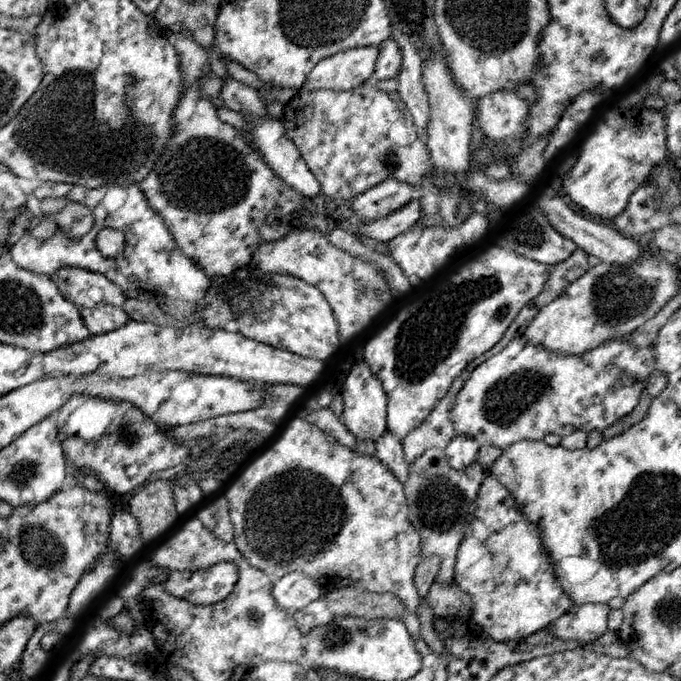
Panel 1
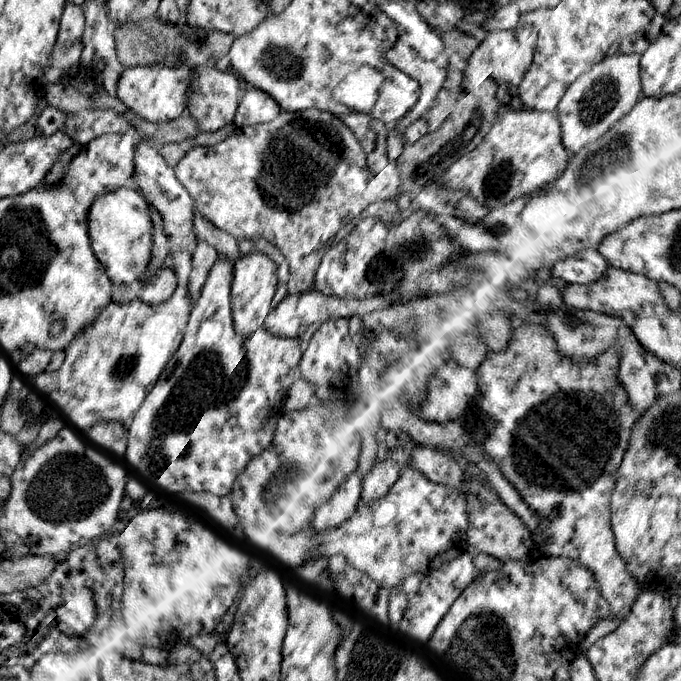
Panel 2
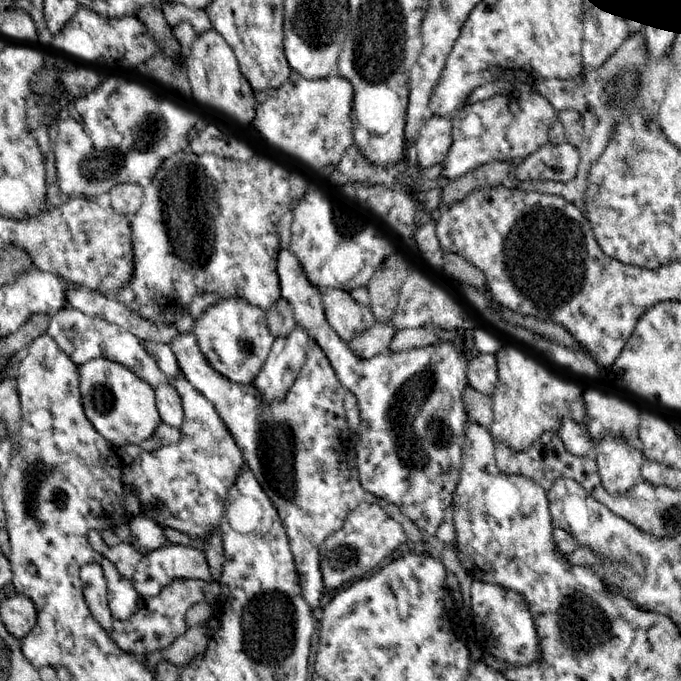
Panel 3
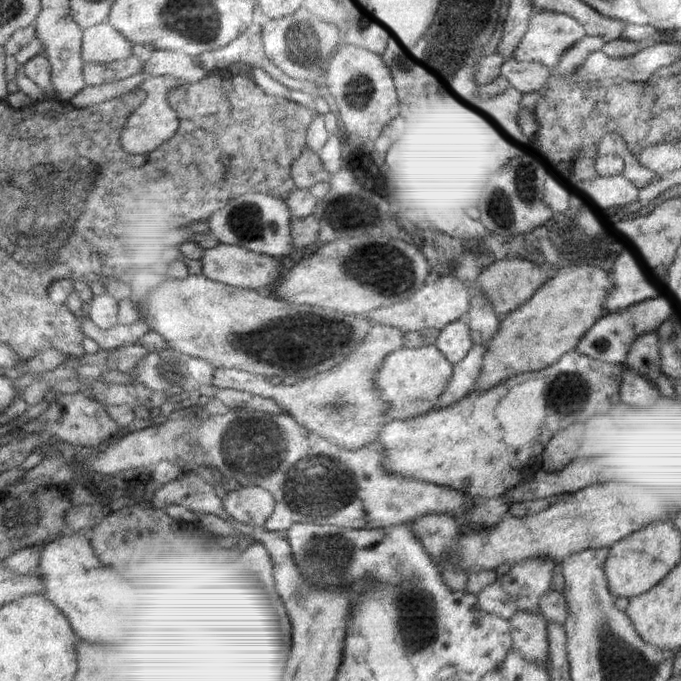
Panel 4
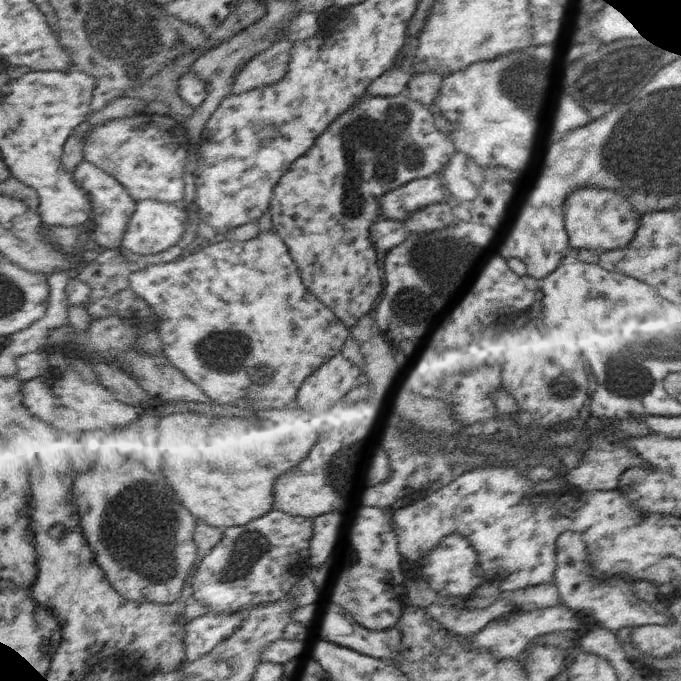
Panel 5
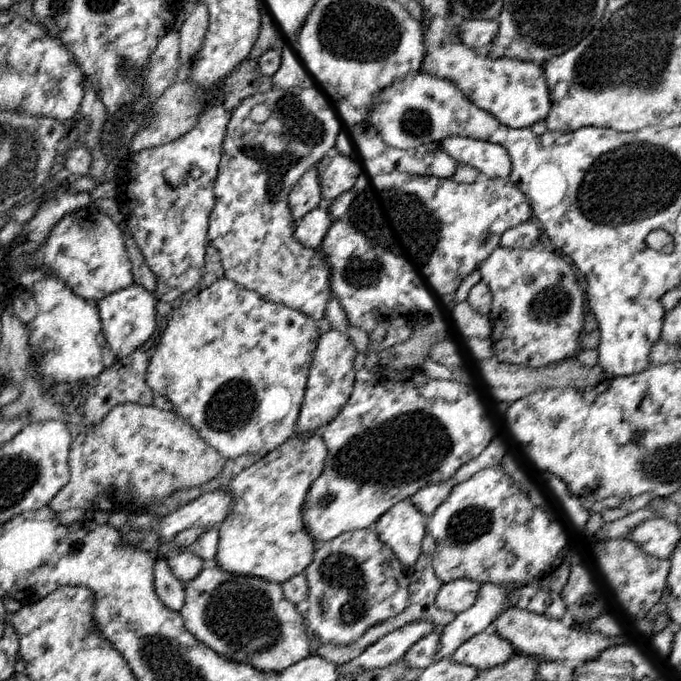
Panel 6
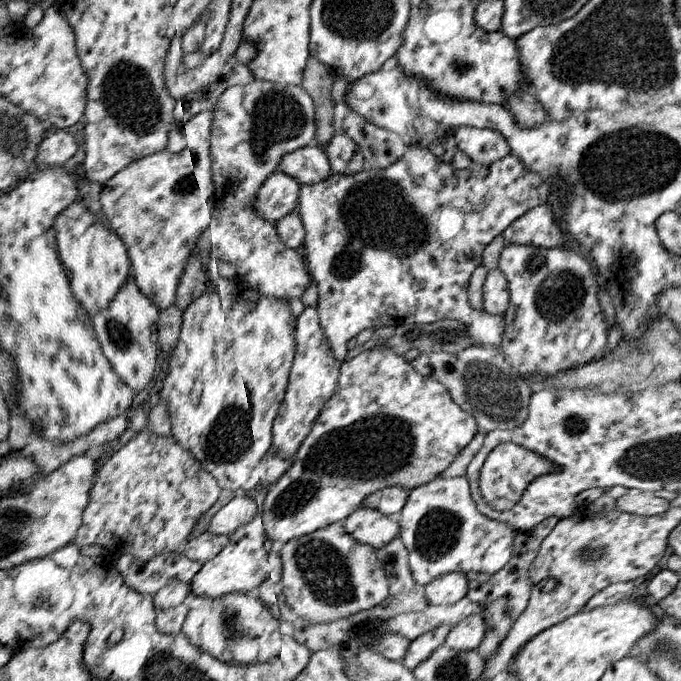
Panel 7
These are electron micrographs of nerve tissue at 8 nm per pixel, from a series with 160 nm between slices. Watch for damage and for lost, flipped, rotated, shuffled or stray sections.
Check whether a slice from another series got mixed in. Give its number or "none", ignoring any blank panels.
4

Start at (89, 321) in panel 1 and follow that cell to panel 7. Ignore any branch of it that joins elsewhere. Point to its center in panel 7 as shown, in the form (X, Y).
(129, 341)

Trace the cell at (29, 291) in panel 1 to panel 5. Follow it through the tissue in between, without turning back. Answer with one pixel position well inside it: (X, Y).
(29, 119)

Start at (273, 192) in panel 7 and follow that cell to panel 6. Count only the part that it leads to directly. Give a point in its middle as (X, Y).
(306, 195)

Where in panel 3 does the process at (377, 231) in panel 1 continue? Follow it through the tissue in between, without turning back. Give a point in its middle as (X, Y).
(599, 654)

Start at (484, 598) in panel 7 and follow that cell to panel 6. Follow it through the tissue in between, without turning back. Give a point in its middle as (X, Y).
(543, 596)

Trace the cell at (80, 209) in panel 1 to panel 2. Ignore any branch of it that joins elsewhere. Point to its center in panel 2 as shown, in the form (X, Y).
(638, 301)

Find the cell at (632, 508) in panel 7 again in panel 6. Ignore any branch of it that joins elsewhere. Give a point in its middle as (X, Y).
(658, 537)

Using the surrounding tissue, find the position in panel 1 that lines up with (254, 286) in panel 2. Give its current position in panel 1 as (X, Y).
(370, 424)

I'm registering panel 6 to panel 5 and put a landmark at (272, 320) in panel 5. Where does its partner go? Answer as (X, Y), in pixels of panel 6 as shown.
(253, 345)

